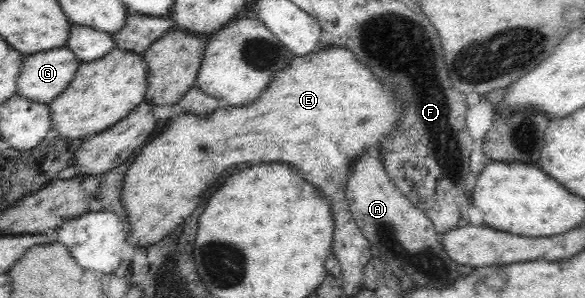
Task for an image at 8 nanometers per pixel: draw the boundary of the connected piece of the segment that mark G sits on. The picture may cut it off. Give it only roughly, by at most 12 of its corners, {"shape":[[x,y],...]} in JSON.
{"shape":[[67,46],[27,55],[18,95],[49,105],[81,64]]}

